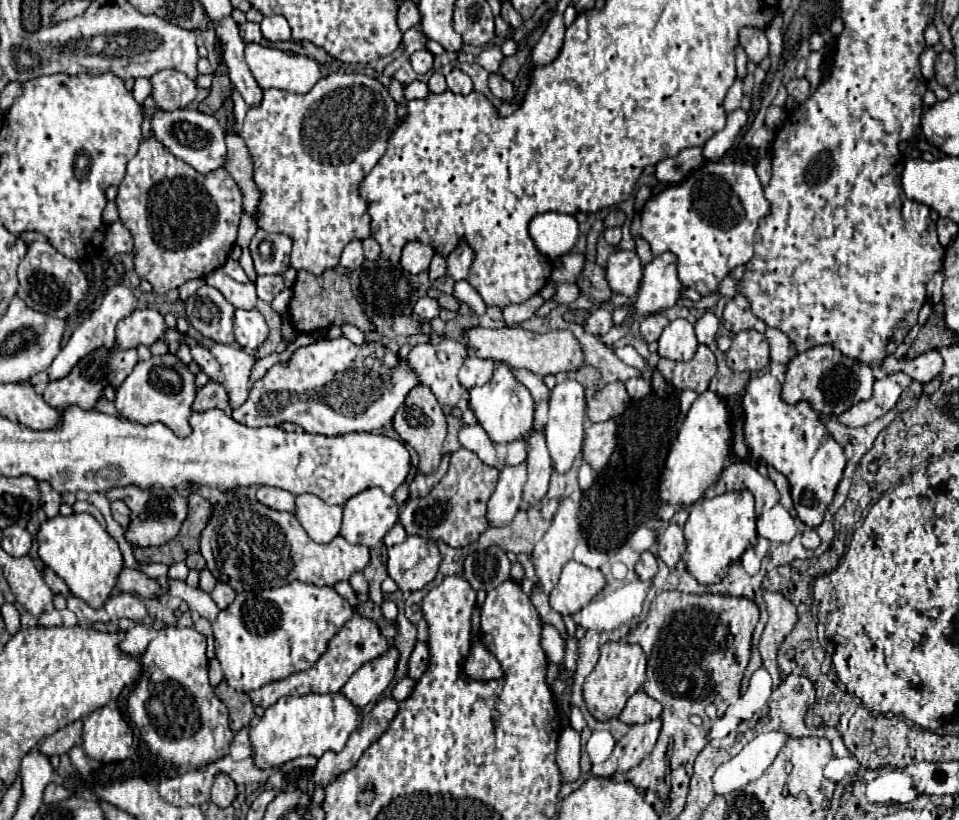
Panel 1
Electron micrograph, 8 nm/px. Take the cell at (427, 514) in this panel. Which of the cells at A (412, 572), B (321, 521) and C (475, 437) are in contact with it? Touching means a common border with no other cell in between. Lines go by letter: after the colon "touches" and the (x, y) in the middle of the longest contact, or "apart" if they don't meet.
A: touches (422, 537)
B: apart
C: touches (479, 458)

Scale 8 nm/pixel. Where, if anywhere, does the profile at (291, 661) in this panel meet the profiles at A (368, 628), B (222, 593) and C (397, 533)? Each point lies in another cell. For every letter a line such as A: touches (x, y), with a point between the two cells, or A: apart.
A: touches (312, 663)
B: touches (230, 603)
C: apart

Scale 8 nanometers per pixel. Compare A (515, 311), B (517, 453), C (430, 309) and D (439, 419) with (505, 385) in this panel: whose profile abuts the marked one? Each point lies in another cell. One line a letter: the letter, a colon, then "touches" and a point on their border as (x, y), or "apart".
A: apart
B: touches (516, 440)
C: apart
D: apart

